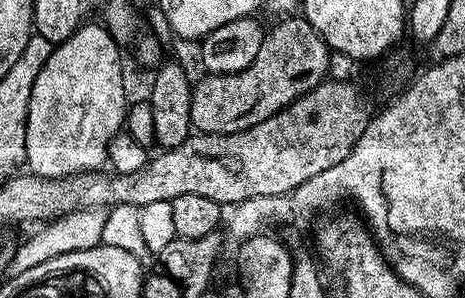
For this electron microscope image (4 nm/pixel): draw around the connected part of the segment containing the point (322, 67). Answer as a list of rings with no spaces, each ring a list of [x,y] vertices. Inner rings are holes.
[[[287,16],[273,23],[275,26],[265,31],[260,52],[250,66],[235,74],[210,74],[202,83],[192,89],[192,127],[200,134],[235,134],[244,132],[280,112],[300,96],[312,92],[321,82],[327,81],[332,51],[321,36],[312,28],[305,16]]]

